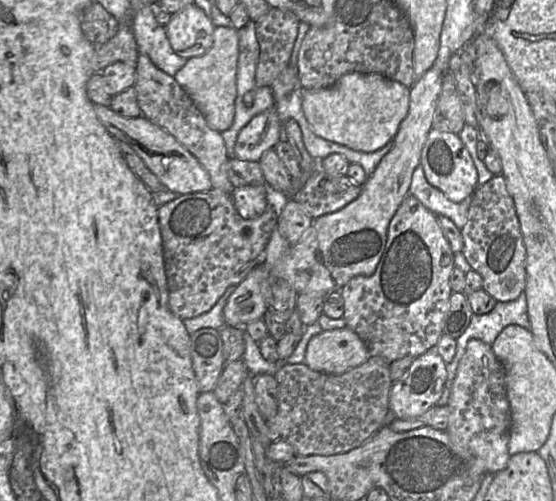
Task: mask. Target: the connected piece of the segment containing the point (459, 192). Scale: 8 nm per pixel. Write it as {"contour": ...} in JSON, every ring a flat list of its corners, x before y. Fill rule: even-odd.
{"contour":[[432,128,421,153,421,166,427,181,451,200,459,203,477,189,478,173,468,149,457,134]]}

